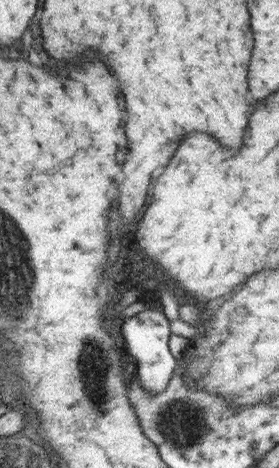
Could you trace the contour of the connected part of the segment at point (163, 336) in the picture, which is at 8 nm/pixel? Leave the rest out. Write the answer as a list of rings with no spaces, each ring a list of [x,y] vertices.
[[[146,309],[125,321],[123,335],[127,339],[127,351],[137,361],[138,375],[146,391],[151,393],[167,391],[180,364],[170,346],[173,331],[169,317],[164,312]]]

